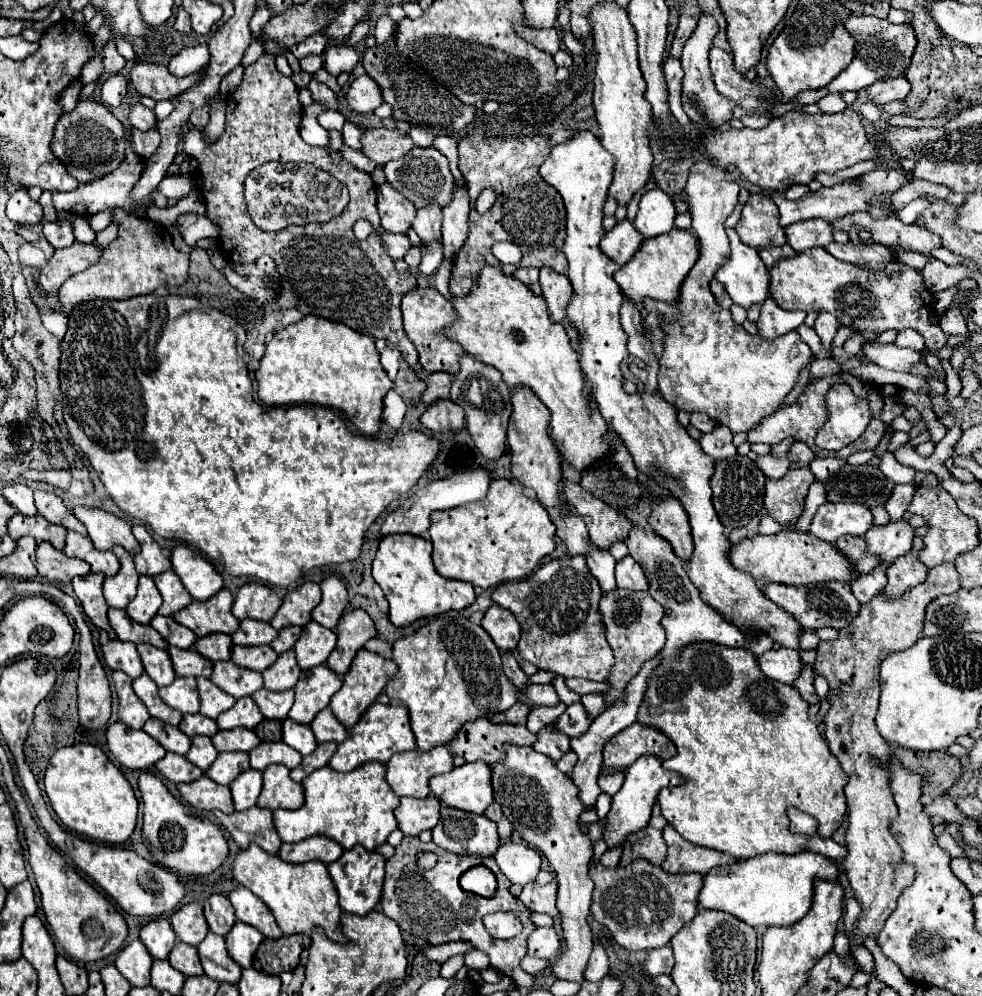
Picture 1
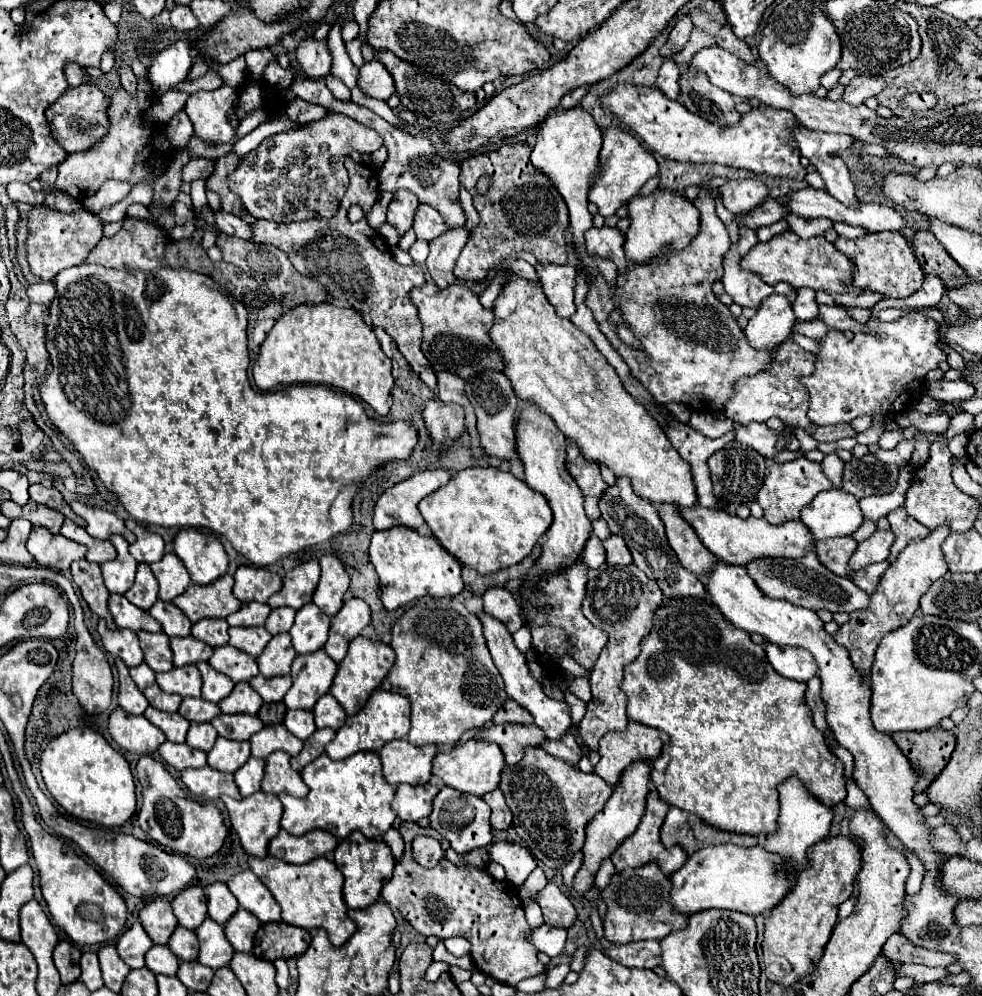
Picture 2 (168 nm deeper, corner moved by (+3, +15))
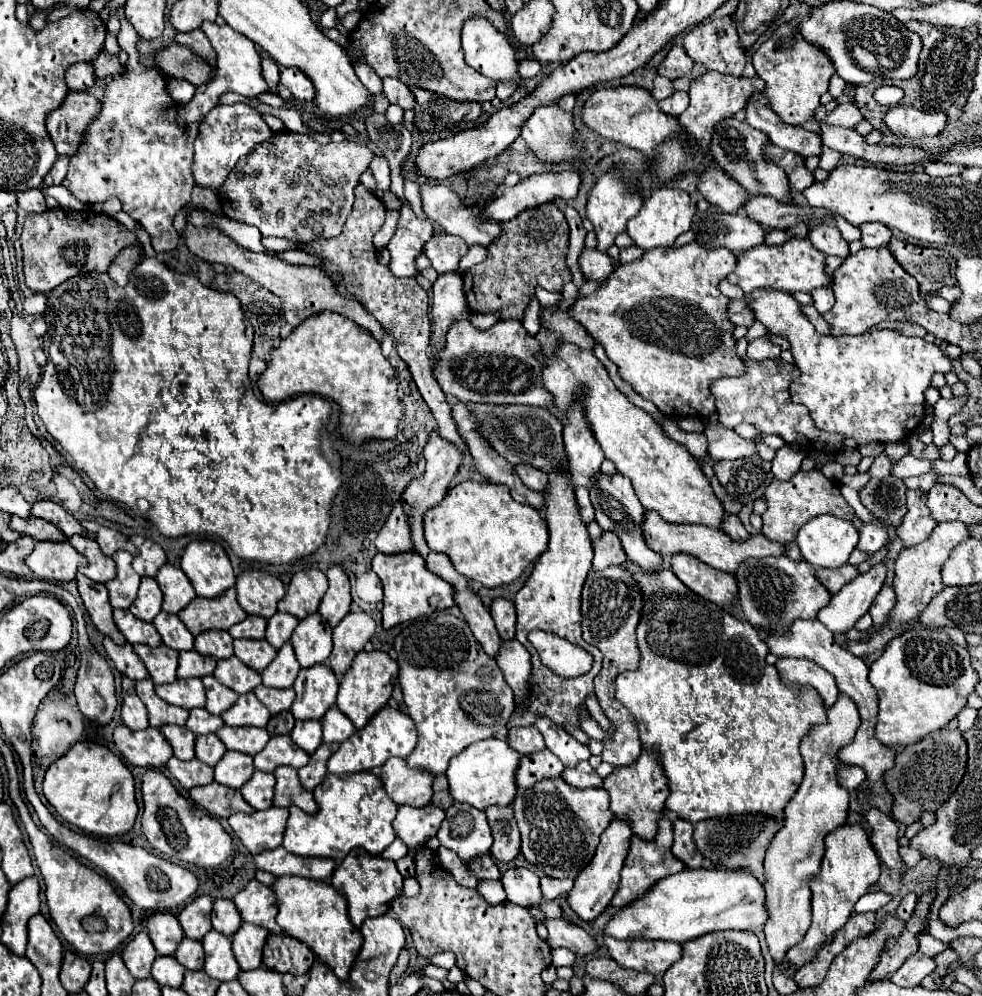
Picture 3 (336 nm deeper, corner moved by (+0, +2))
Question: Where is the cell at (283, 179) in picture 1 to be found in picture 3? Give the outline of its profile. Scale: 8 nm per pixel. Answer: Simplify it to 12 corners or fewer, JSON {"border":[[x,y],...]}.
{"border":[[281,130],[217,190],[261,236],[335,238],[373,152]]}

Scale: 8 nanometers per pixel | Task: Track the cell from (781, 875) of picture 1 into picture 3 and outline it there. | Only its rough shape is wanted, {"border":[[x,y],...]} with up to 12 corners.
{"border":[[683,870],[615,912],[617,940],[689,942],[767,920],[747,870]]}

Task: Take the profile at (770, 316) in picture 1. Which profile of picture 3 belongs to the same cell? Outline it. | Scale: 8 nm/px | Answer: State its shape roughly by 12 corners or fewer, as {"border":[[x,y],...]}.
{"border":[[765,336],[747,348],[751,360],[775,360],[781,348]]}

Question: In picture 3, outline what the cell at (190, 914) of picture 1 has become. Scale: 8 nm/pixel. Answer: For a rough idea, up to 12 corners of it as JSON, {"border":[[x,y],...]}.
{"border":[[197,896],[181,910],[187,938],[201,940],[211,930],[213,900]]}

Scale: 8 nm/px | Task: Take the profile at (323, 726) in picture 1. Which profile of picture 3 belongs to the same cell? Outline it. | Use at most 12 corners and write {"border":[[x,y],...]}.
{"border":[[335,706],[327,710],[323,742],[345,742],[353,722]]}

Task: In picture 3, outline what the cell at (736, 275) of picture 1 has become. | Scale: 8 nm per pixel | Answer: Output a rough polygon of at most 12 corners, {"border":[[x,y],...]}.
{"border":[[787,292],[749,308],[791,342],[791,400],[857,446],[907,440],[951,360],[895,330],[821,336]]}

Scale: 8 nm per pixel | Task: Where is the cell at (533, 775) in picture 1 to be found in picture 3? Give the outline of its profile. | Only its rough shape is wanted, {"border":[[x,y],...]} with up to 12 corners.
{"border":[[561,778],[511,808],[539,876],[577,878],[615,818]]}

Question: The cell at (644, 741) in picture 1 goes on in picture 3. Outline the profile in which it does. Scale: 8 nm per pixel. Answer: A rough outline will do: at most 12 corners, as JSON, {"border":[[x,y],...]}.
{"border":[[655,752],[603,782],[611,812],[653,840],[669,796]]}

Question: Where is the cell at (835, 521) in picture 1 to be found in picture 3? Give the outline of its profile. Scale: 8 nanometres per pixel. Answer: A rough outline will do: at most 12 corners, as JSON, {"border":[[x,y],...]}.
{"border":[[827,514],[797,534],[813,568],[843,566],[859,532]]}

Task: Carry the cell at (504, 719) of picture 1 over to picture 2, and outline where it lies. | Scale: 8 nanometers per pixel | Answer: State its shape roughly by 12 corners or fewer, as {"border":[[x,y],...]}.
{"border":[[506,699],[496,711],[494,723],[532,723],[516,701]]}

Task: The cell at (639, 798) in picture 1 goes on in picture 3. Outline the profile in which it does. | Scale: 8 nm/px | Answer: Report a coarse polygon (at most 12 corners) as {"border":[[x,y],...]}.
{"border":[[613,820],[567,896],[593,922],[609,906],[631,828]]}

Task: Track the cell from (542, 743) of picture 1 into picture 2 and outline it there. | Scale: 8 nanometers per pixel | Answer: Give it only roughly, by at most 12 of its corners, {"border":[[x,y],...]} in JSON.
{"border":[[572,733],[560,741],[544,739],[546,753],[574,765],[582,757]]}

